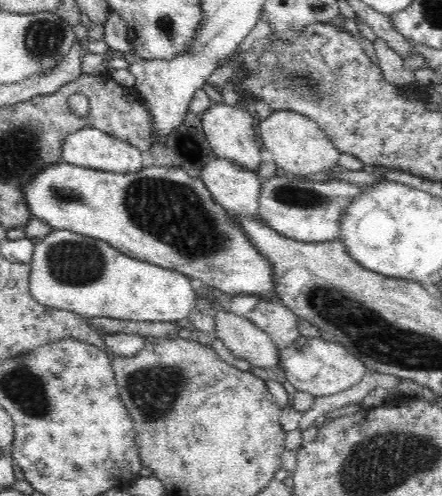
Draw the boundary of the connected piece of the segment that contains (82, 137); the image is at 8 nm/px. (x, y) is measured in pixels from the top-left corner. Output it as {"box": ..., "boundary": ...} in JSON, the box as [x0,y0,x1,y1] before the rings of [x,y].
{"box":[62,128,144,174],"boundary":[[[84,128],[69,134],[63,144],[62,157],[63,163],[111,173],[130,174],[144,168],[141,150],[94,128]]]}

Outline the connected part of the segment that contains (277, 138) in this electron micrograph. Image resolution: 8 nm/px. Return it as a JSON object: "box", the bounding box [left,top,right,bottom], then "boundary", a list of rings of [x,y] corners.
{"box":[258,110,340,178],"boundary":[[[276,110],[258,124],[262,144],[272,152],[277,168],[284,169],[292,177],[306,178],[308,174],[324,172],[338,165],[340,150],[317,122],[290,110]]]}

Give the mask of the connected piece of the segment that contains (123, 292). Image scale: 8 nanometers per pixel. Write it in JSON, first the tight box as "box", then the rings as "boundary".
{"box":[28,230,201,323],"boundary":[[[52,230],[42,240],[35,241],[28,288],[40,304],[53,309],[69,310],[86,319],[106,317],[118,321],[157,323],[174,322],[190,316],[201,295],[198,284],[180,271],[120,254],[120,250],[107,242],[71,230]]]}

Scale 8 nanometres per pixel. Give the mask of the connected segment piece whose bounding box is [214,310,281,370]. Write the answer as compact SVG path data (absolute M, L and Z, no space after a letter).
M230 311L216 312L214 316L216 338L232 352L234 357L247 360L258 368L277 368L279 370L279 348L268 336L247 318Z

